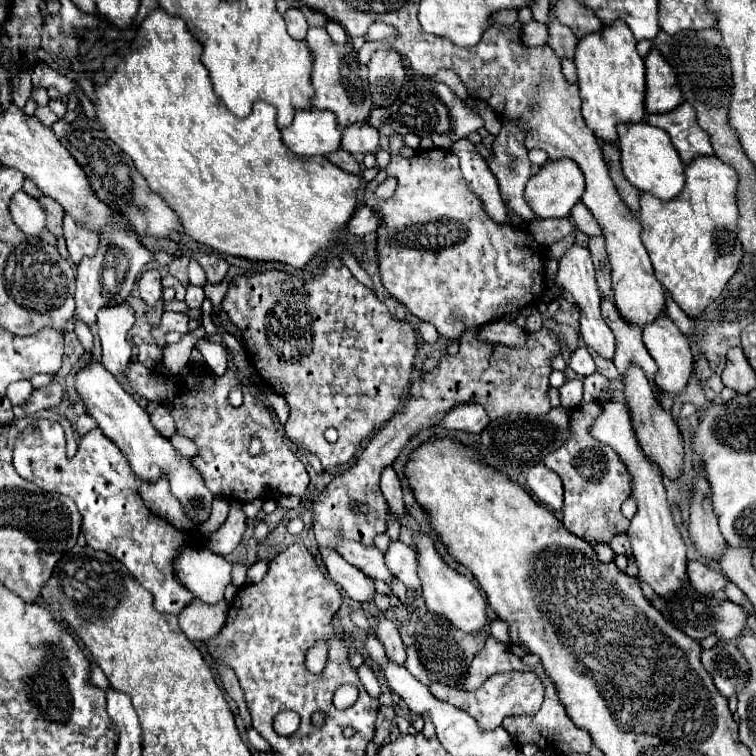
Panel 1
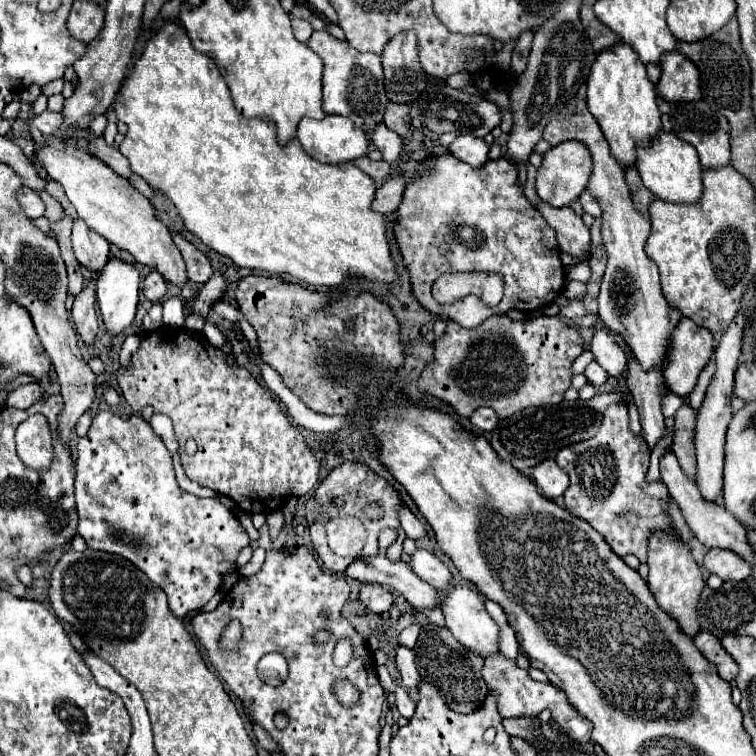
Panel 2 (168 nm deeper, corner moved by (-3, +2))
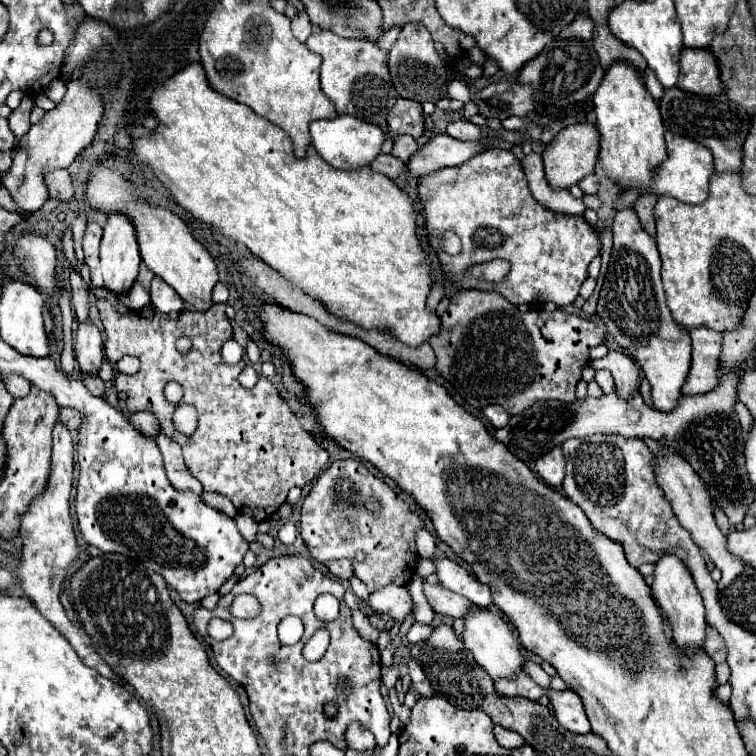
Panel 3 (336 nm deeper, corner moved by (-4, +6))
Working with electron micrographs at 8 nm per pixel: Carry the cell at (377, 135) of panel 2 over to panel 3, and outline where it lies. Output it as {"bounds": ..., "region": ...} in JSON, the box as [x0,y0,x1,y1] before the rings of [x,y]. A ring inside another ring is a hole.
{"bounds":[393,136,417,164],"region":[[[397,136],[393,146],[393,156],[397,156],[403,164],[411,160],[411,156],[417,152],[417,142],[411,136]]]}

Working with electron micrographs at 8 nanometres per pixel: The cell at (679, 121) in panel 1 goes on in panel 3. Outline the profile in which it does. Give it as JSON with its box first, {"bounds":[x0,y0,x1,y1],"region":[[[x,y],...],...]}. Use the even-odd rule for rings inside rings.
{"bounds":[659,88,751,174],"region":[[[669,88],[665,90],[665,96],[659,100],[659,108],[667,130],[671,130],[673,134],[691,138],[713,152],[715,170],[719,174],[741,170],[743,142],[751,130],[751,118],[741,106],[735,106],[725,94],[697,96],[697,94],[683,92],[679,88]]]}

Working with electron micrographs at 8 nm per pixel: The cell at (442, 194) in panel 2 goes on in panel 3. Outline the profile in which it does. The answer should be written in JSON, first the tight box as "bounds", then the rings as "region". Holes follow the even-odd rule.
{"bounds":[419,148,601,306],"region":[[[489,148],[461,166],[441,168],[423,176],[419,180],[419,198],[423,204],[423,212],[427,218],[427,232],[431,244],[437,248],[443,272],[459,286],[459,288],[477,288],[487,290],[489,282],[467,276],[467,270],[473,264],[485,264],[491,260],[507,260],[511,264],[509,274],[497,282],[499,294],[503,294],[511,304],[545,304],[555,302],[557,306],[567,306],[579,296],[579,288],[583,280],[589,276],[589,262],[601,252],[601,238],[593,226],[587,224],[585,218],[571,218],[563,214],[555,214],[553,210],[543,210],[535,198],[531,198],[527,188],[527,178],[521,170],[519,160],[509,150]],[[443,232],[455,232],[461,238],[461,252],[457,256],[447,254],[439,246],[439,238]]]}

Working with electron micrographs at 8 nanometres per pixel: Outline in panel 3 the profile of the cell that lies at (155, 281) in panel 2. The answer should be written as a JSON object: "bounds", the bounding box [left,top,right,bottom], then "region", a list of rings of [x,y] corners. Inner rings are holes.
{"bounds":[151,276,183,312],"region":[[[159,276],[153,278],[151,282],[151,304],[159,310],[159,312],[179,312],[183,310],[183,300],[175,294],[175,290],[171,286],[167,286]]]}

